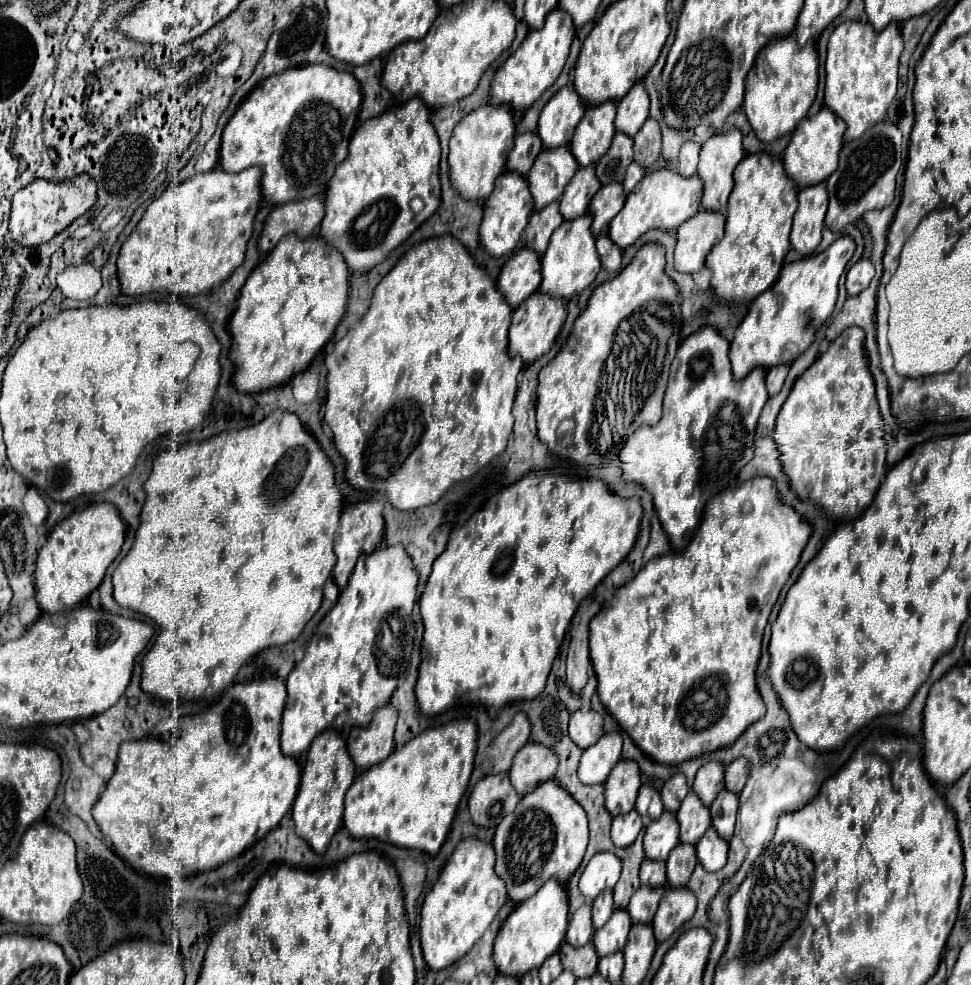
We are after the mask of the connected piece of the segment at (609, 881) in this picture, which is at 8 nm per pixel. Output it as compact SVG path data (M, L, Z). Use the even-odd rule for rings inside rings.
M595 853L579 879L579 889L585 897L595 899L603 889L613 889L619 875L621 861L615 853Z

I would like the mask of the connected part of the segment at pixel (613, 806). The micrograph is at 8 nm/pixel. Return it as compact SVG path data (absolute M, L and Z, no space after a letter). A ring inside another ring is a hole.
M621 759L605 781L605 807L609 813L627 813L635 807L637 791L641 787L639 767L635 761Z

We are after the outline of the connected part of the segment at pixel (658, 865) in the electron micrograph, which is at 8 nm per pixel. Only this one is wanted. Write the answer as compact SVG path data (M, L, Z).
M645 857L639 869L639 877L641 877L641 885L645 887L665 885L665 863Z

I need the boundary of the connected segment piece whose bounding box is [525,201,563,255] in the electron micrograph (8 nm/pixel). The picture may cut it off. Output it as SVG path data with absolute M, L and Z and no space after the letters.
M553 201L551 205L543 207L541 211L535 211L531 215L531 221L525 229L525 243L529 249L543 255L543 249L547 249L547 241L553 235L553 231L563 223L563 215L559 213L559 201Z

